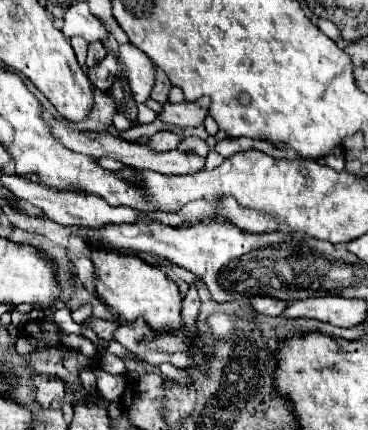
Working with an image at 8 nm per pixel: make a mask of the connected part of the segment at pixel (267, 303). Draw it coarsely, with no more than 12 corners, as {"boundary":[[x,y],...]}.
{"boundary":[[270,296],[250,298],[250,306],[264,316],[280,316],[286,302]]}

